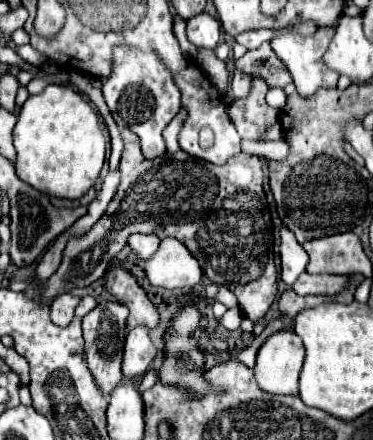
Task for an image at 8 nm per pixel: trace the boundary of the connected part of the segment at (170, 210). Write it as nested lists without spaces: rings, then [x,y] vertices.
[[[122,129],[124,139],[124,153],[120,161],[120,185],[110,201],[106,213],[88,229],[84,235],[72,237],[66,243],[62,263],[58,271],[46,283],[46,299],[52,301],[60,293],[74,291],[76,287],[88,287],[96,279],[104,275],[110,263],[118,257],[118,253],[128,243],[128,237],[134,233],[152,233],[160,239],[174,237],[182,243],[194,241],[198,247],[190,247],[192,255],[200,261],[204,275],[218,285],[226,285],[242,305],[244,315],[250,321],[258,321],[266,315],[272,301],[278,293],[278,273],[274,265],[274,229],[272,229],[272,215],[268,211],[266,193],[264,193],[264,171],[262,169],[220,169],[202,159],[194,159],[184,151],[174,155],[166,153],[156,159],[142,157],[142,149],[138,145],[138,137],[130,133],[130,129]]]

